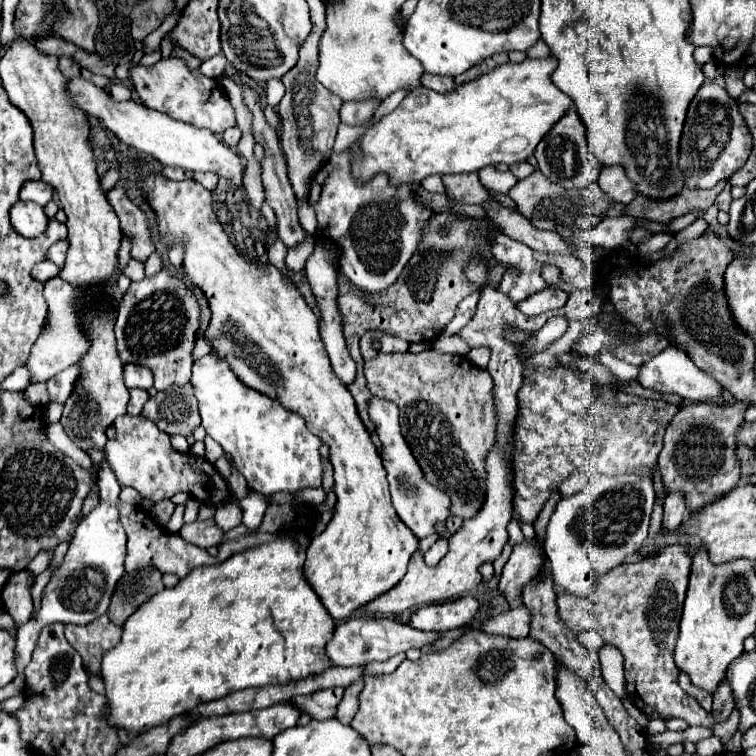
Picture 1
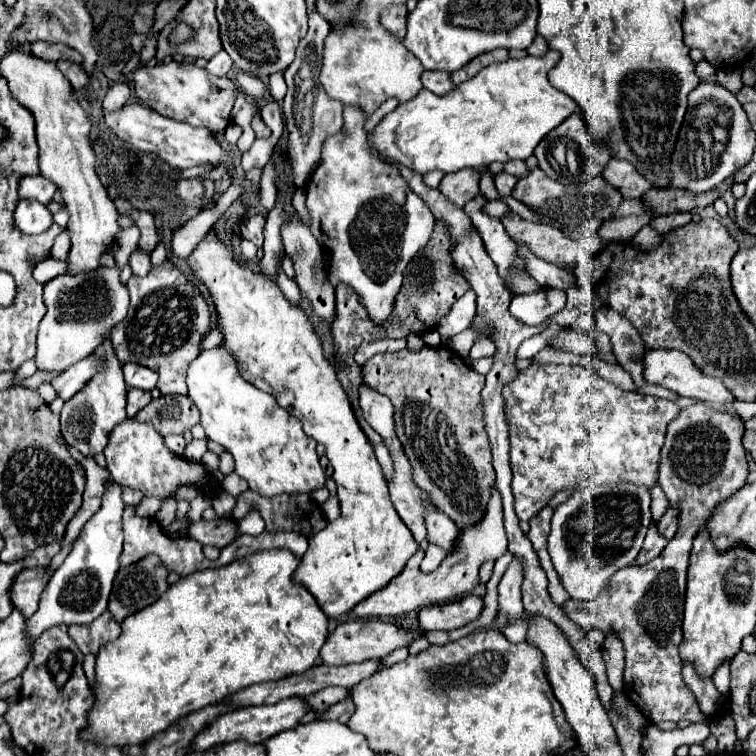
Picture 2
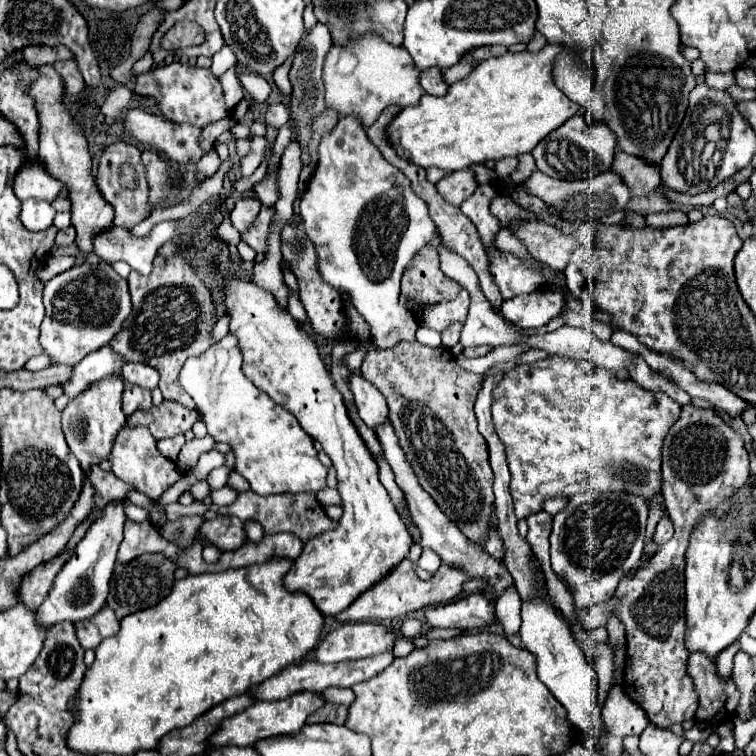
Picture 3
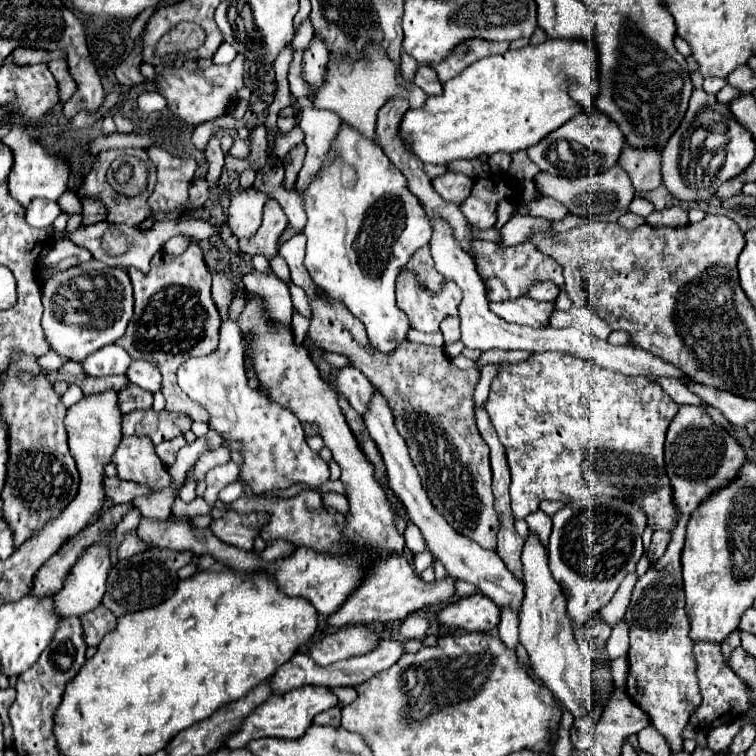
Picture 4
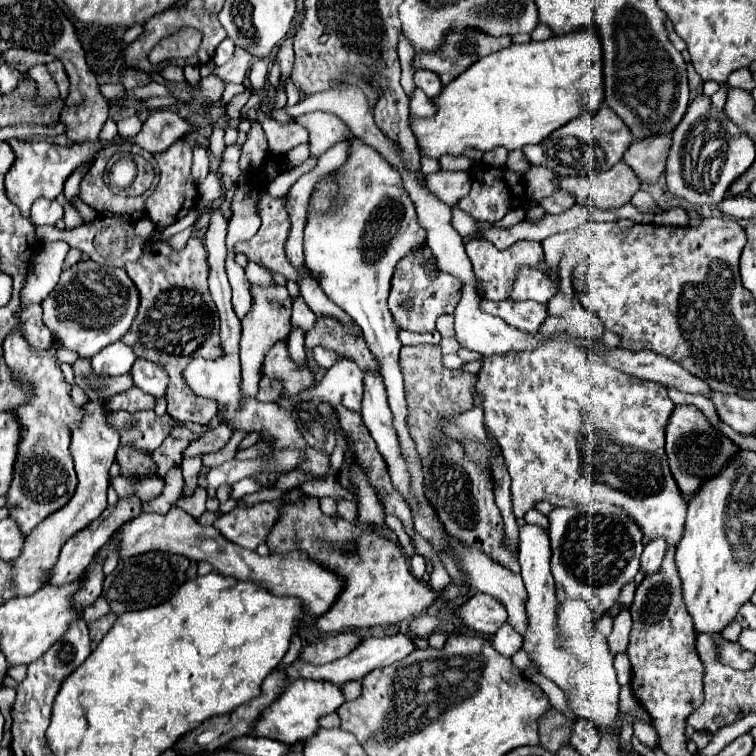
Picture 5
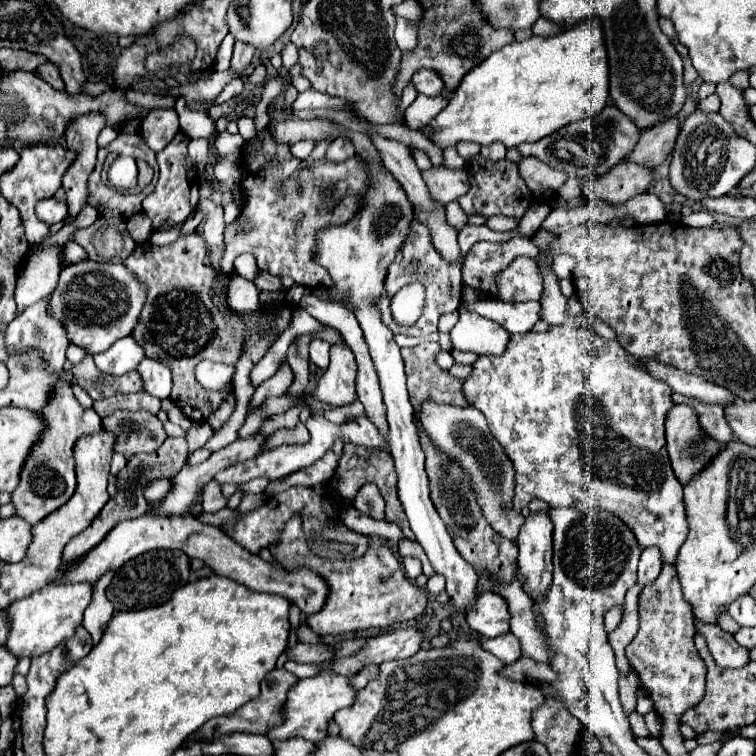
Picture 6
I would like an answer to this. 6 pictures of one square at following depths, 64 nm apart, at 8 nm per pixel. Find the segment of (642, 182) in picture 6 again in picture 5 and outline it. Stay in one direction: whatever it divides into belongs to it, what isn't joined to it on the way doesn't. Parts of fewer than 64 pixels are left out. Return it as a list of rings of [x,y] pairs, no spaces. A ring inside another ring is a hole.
[[[618,162],[610,170],[600,172],[592,178],[590,190],[588,190],[588,200],[596,208],[602,208],[602,210],[618,208],[618,206],[630,202],[630,198],[640,188],[642,188],[642,182],[636,176],[636,172],[632,172],[632,168],[626,162]]]

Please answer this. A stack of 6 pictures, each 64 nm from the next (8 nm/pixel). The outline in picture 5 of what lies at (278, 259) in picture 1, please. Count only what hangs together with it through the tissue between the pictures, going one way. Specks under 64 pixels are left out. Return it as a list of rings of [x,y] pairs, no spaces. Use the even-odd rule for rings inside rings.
[[[296,330],[288,336],[288,352],[296,366],[306,366],[306,352],[304,352],[304,332]]]

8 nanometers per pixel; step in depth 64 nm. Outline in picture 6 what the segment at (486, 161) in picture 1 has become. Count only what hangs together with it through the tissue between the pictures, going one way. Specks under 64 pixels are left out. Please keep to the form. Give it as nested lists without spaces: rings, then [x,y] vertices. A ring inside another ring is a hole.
[[[598,18],[584,20],[556,36],[532,36],[508,44],[502,50],[496,50],[488,60],[480,62],[478,68],[460,82],[456,92],[450,94],[448,106],[428,124],[432,132],[430,140],[440,148],[456,146],[460,140],[478,142],[480,146],[500,140],[506,148],[522,142],[536,142],[558,128],[596,116],[606,106],[608,92],[608,52],[602,38],[602,22]]]

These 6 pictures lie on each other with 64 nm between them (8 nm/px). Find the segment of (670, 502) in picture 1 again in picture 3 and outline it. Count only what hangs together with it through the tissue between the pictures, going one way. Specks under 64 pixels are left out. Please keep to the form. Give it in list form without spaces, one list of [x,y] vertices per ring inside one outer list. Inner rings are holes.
[[[664,516],[658,526],[656,526],[656,532],[654,532],[654,542],[658,546],[664,546],[670,538],[672,538],[672,532],[674,532],[674,526],[672,526],[672,520],[668,516]]]

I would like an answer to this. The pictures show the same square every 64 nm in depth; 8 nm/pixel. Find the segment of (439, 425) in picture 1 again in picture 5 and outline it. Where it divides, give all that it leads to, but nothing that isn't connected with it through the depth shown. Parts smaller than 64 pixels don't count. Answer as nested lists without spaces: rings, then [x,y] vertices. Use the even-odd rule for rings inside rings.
[[[318,318],[316,326],[310,332],[306,332],[304,348],[312,350],[316,344],[324,344],[324,348],[332,348],[334,352],[356,360],[358,364],[362,364],[362,370],[378,370],[378,364],[370,354],[368,346],[364,344],[358,326],[344,328],[340,322],[332,318]],[[434,344],[402,346],[400,352],[400,366],[408,396],[408,426],[412,428],[412,438],[416,440],[416,448],[422,458],[426,498],[454,540],[484,552],[494,562],[512,572],[520,572],[518,554],[506,546],[504,524],[500,510],[494,504],[490,478],[478,464],[472,464],[472,460],[464,456],[464,448],[460,448],[460,444],[448,440],[438,430],[440,416],[466,412],[474,406],[472,380],[476,380],[476,376],[464,374],[460,370],[448,370],[442,366],[440,358],[440,346]]]

